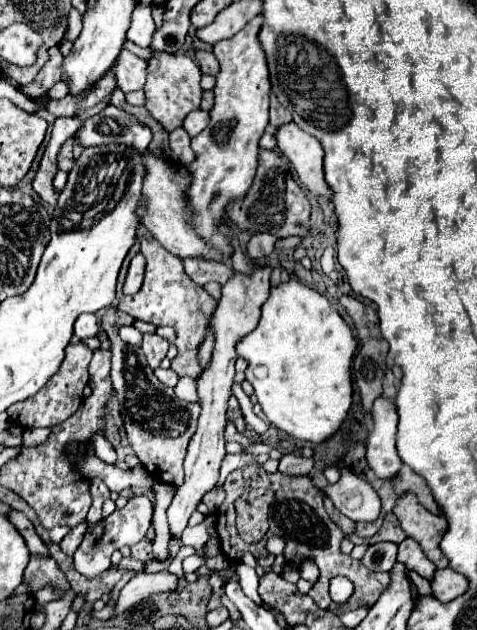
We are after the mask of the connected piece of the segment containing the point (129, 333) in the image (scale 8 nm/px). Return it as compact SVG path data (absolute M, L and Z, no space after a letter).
M130 325L130 327L122 327L118 333L120 333L120 339L124 339L124 341L128 341L128 343L136 345L136 347L140 347L140 341L142 341L142 333L140 333L138 329L134 329L132 325Z

